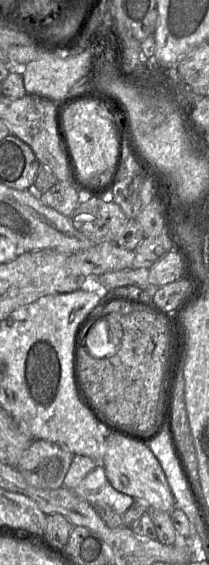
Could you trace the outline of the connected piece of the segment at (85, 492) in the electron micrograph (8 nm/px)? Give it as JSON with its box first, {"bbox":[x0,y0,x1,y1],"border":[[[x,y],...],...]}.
{"bbox":[74,464,134,515],"border":[[[97,464],[85,476],[74,492],[92,506],[108,505],[120,515],[123,515],[134,503],[133,497],[117,491],[110,484],[101,464]]]}

